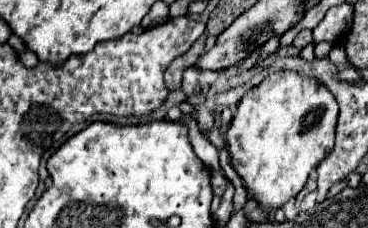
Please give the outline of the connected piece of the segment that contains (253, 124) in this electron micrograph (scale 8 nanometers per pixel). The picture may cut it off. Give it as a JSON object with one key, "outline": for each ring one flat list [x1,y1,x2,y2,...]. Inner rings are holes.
{"outline":[[294,70,272,72,242,96,226,142,236,172,264,210,284,206,304,188,310,172,332,152,336,122,338,102,328,88]]}

